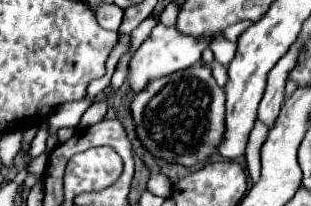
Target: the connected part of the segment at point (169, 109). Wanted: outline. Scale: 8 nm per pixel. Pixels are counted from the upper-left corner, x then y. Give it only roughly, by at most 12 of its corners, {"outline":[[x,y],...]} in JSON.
{"outline":[[207,66],[151,82],[129,106],[143,148],[195,166],[225,134]]}

